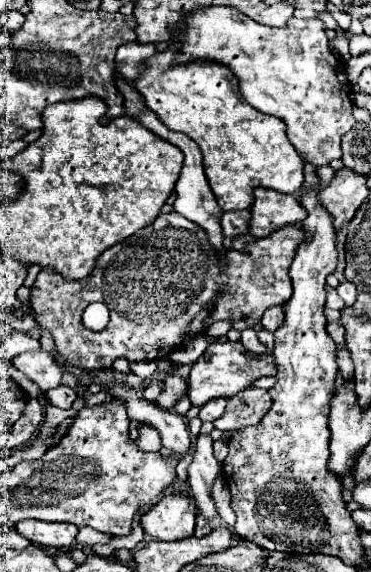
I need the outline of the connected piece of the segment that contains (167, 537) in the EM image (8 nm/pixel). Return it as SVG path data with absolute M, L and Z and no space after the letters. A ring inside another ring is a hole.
M165 495L149 513L141 517L141 527L147 535L159 541L177 541L191 537L195 531L197 507L189 495Z

